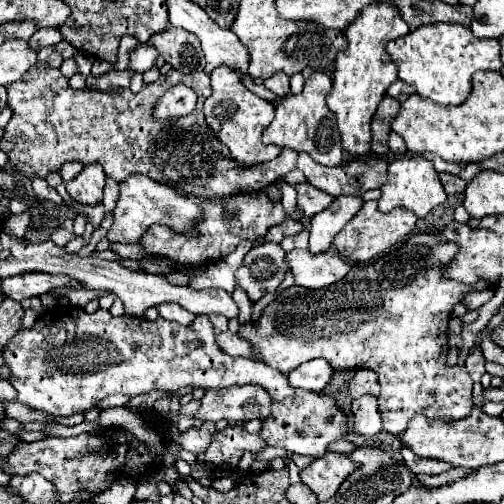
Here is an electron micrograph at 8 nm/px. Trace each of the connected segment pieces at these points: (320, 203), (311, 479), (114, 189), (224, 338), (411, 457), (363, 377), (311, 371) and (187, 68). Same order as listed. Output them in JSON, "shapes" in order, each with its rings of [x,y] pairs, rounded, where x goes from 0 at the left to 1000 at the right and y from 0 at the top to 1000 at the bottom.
{"shapes":[[[[611,361],[591,365],[587,377],[591,377],[591,409],[599,413],[603,429],[611,429],[611,433],[619,433],[623,425],[631,425],[631,421],[639,421],[643,413],[651,413],[655,401],[663,397],[659,389],[651,389],[651,385],[635,381],[635,377],[627,377],[627,373],[615,369]]],[[[651,897],[643,901],[643,909],[627,909],[615,925],[607,925],[595,937],[595,948],[631,984],[631,992],[651,992],[659,988],[659,980],[667,980],[683,948],[702,929],[706,921],[694,905]]],[[[222,353],[210,357],[210,373],[206,373],[206,425],[222,425],[230,413],[230,389],[234,389],[234,361],[226,361]]],[[[444,659],[429,667],[433,687],[456,702],[456,706],[484,706],[484,710],[500,710],[500,683],[484,679],[476,667],[460,663],[460,659]]],[[[798,889],[798,905],[802,905],[802,921],[821,940],[877,940],[877,937],[897,929],[897,925],[889,925],[889,917],[873,917],[873,913],[861,913],[861,909],[837,909],[810,889]]],[[[706,734],[702,738],[702,750],[694,758],[694,782],[698,790],[714,790],[722,782],[738,782],[738,786],[750,786],[754,782],[754,766],[746,758],[746,742],[734,738],[734,734]]],[[[635,710],[635,714],[603,718],[603,726],[591,726],[587,734],[579,734],[571,750],[583,770],[639,778],[659,746],[663,746],[663,734],[655,718],[643,718],[643,710]]],[[[333,56],[321,67],[306,67],[294,79],[302,91],[313,95],[317,111],[349,139],[373,147],[385,139],[405,139],[409,119],[397,99],[397,83],[357,56]]]]}

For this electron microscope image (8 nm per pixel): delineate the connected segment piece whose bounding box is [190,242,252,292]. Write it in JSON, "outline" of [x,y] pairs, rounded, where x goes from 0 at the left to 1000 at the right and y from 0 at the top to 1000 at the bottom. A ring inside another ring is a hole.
{"outline":[[[480,480],[452,512],[440,512],[413,532],[405,532],[393,544],[377,548],[377,567],[385,571],[444,571],[448,579],[460,579],[468,560],[464,560],[464,540],[480,528],[480,516],[488,500],[500,492],[500,480]]]}

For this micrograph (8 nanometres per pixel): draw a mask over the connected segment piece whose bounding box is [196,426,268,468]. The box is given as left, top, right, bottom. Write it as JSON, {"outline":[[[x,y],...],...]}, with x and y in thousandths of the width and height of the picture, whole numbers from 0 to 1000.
{"outline":[[[452,845],[440,855],[429,855],[421,879],[401,901],[389,905],[393,917],[421,917],[425,925],[468,929],[484,897],[512,901],[532,881],[516,865],[492,861],[480,845]]]}

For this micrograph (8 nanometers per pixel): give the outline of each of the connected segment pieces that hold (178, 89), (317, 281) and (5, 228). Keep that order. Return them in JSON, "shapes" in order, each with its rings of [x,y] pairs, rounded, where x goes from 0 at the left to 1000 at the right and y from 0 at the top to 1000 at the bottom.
{"shapes":[[[[345,171],[337,175],[310,206],[306,230],[313,238],[329,234],[357,234],[365,226],[377,226],[381,214],[389,210],[389,187],[373,171]]],[[[615,496],[571,500],[567,528],[571,540],[579,540],[587,567],[615,571],[615,575],[643,571],[671,560],[694,536],[694,524],[679,508],[663,500],[615,504]]],[[[44,421],[44,425],[24,425],[16,437],[10,437],[4,446],[4,458],[32,468],[32,472],[48,472],[56,448],[60,448],[60,421]]]]}

